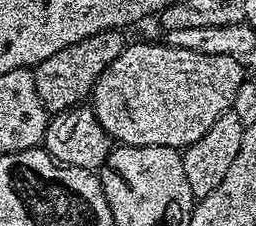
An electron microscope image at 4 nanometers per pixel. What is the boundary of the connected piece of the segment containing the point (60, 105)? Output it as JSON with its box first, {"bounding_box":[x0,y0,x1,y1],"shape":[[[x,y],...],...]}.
{"bounding_box":[33,29,126,114],"shape":[[[105,29],[96,35],[88,35],[88,39],[80,39],[80,43],[72,43],[72,47],[64,47],[64,51],[56,51],[56,55],[33,66],[36,95],[40,95],[40,103],[44,103],[47,114],[65,113],[75,105],[83,104],[93,94],[94,84],[102,72],[126,48],[126,35],[121,29]]]}

